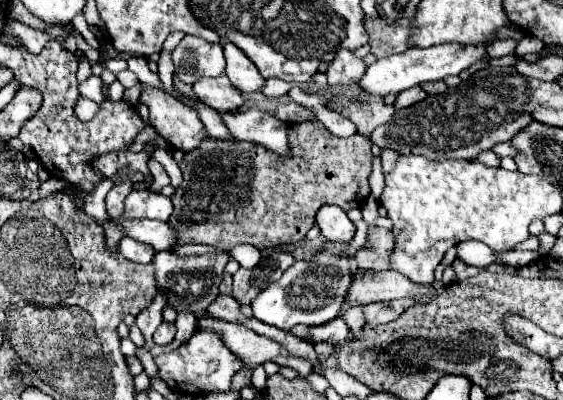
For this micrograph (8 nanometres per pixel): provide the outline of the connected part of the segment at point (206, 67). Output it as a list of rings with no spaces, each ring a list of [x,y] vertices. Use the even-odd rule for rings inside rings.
[[[184,36],[172,52],[172,60],[176,76],[186,84],[194,84],[204,76],[214,78],[224,74],[222,44],[206,42],[200,36]]]

